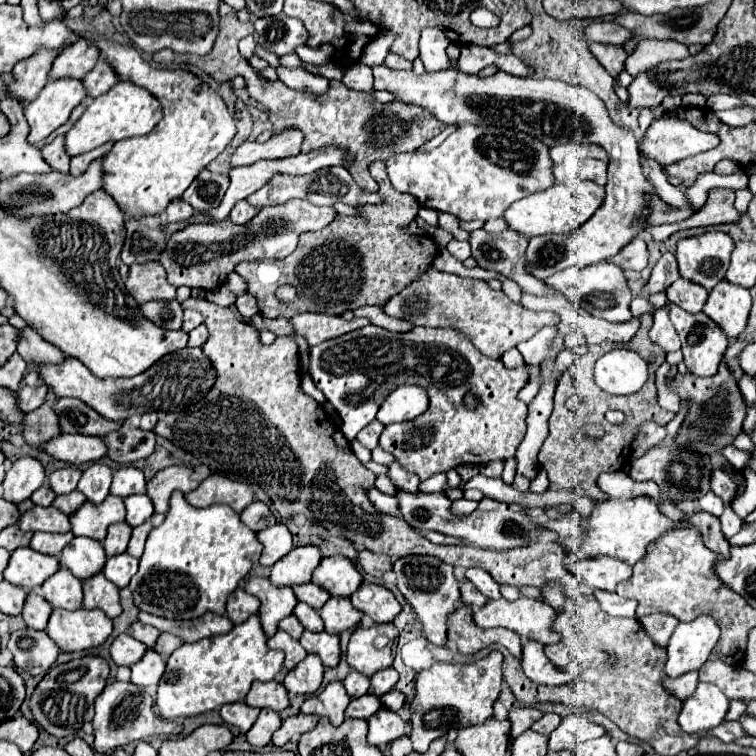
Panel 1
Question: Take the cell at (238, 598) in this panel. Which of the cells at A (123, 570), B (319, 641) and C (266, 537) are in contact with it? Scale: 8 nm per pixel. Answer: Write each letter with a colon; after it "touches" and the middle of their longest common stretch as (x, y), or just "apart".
A: apart
B: apart
C: apart

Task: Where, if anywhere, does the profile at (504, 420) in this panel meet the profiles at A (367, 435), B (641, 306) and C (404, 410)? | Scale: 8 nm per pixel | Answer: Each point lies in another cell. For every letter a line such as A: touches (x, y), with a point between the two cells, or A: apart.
A: touches (363, 427)
B: apart
C: touches (395, 389)

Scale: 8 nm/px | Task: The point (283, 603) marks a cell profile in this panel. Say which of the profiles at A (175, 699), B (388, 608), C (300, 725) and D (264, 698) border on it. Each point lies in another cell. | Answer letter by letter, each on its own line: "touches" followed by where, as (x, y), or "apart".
A: touches (261, 626)
B: apart
C: apart
D: apart

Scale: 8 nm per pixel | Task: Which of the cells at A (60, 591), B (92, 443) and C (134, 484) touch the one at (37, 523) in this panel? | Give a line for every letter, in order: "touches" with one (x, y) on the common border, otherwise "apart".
A: apart
B: apart
C: apart

